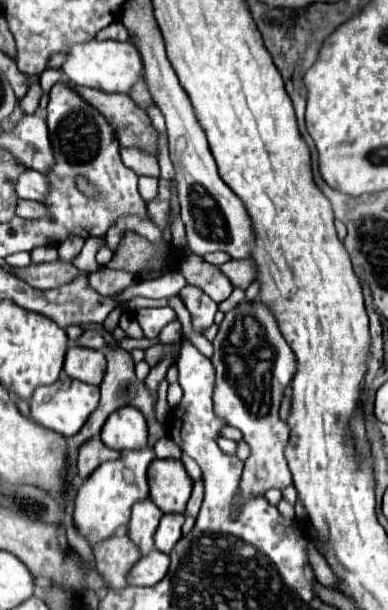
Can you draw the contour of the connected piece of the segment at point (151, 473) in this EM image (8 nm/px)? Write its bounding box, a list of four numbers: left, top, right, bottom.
[147,458,193,512]

